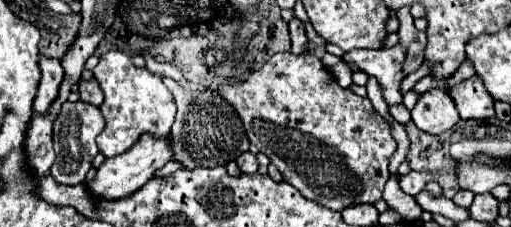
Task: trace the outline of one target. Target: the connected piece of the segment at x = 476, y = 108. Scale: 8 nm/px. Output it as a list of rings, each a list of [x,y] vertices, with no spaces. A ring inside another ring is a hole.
[[[475,76],[453,86],[449,90],[449,96],[455,102],[455,108],[463,120],[469,120],[469,118],[479,120],[479,118],[495,116],[495,110],[493,110],[495,100],[491,98],[491,94],[487,94],[487,90],[483,88],[483,82],[479,82],[479,78]]]

